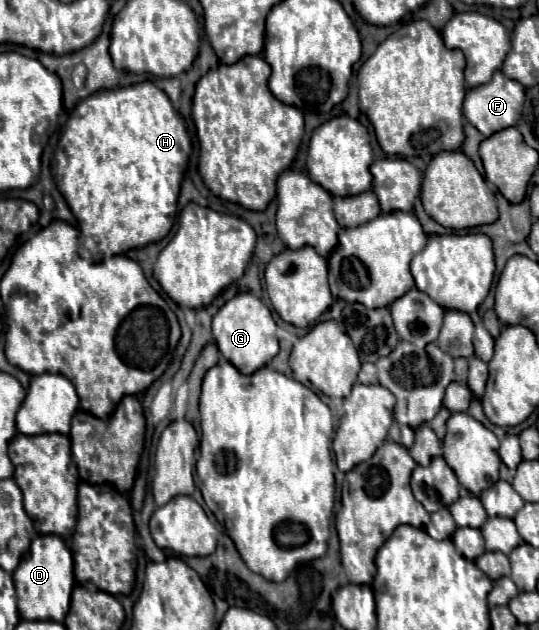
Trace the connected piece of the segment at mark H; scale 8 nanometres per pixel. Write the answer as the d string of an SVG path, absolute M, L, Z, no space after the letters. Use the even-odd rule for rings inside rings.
M144 81L92 93L73 110L58 142L62 149L55 151L52 173L60 193L78 219L82 239L79 247L86 256L91 251L91 254L100 253L105 260L164 239L174 225L178 191L192 151L184 120L174 111L166 93L154 83Z

